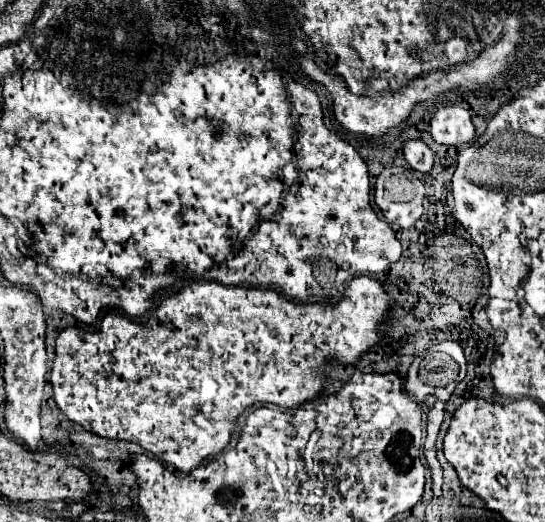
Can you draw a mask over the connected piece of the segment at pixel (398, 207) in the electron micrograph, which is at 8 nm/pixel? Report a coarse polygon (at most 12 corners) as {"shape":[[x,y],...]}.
{"shape":[[388,167],[374,187],[386,221],[414,227],[424,181],[408,167]]}

